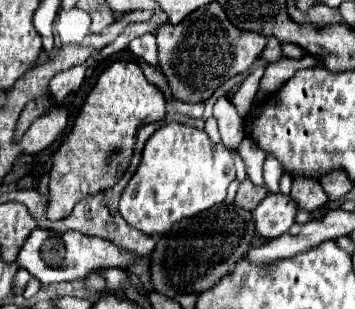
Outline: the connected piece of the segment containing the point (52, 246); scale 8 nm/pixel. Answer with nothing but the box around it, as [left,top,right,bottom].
[17,230,139,284]

